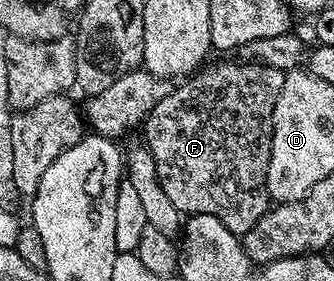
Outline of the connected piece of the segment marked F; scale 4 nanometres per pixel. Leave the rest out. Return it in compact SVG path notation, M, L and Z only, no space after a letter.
M246 60L247 62L219 62L216 66L207 64L198 72L190 75L186 80L180 81L178 85L172 89L169 96L165 96L165 100L161 100L153 108L153 112L149 112L146 122L142 123L141 131L145 137L145 145L149 148L149 152L153 156L153 161L157 166L157 176L159 177L161 188L164 194L169 196L173 206L179 210L183 216L193 214L208 214L209 216L217 216L217 220L221 220L221 224L225 224L225 228L229 228L229 232L242 236L245 232L249 232L249 228L253 228L253 224L257 224L257 220L261 220L261 216L269 208L269 199L267 197L267 173L269 172L269 160L271 159L271 137L273 136L273 112L277 108L277 96L283 87L284 71L277 68L269 68L264 62L256 62L254 60Z

